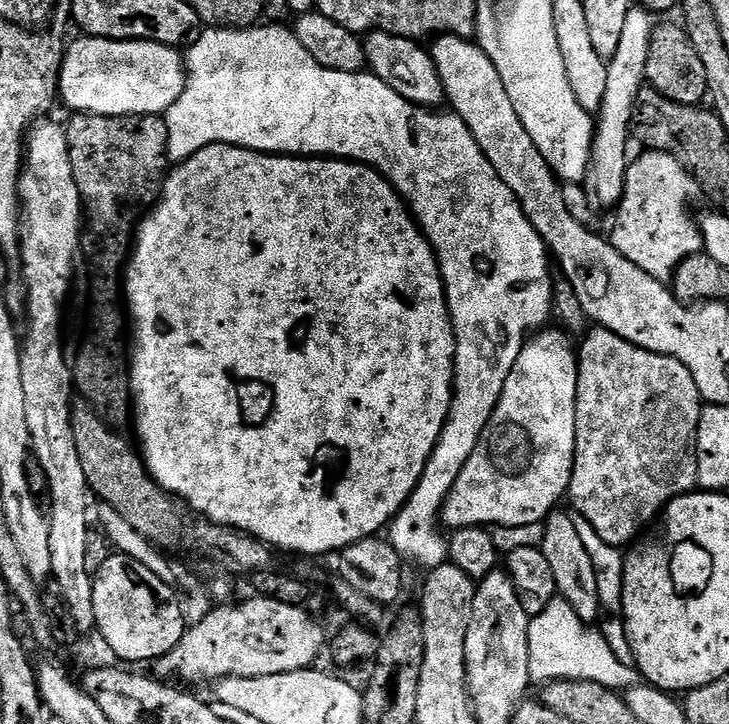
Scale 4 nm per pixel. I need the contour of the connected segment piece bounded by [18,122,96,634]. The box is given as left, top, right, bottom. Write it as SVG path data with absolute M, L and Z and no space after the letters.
M40 122L26 137L24 169L20 171L20 258L19 267L24 267L22 279L28 294L26 321L28 329L22 332L20 365L22 366L22 395L26 398L26 426L30 441L30 452L42 466L48 479L47 495L52 496L52 512L47 513L50 530L50 560L53 583L61 590L67 606L72 612L80 634L91 632L96 625L96 594L92 573L86 570L86 538L88 525L88 496L90 489L82 461L78 458L78 446L74 446L72 406L74 385L68 363L64 357L64 340L60 323L64 320L64 299L70 296L70 281L74 276L74 265L78 259L80 233L84 219L84 205L80 202L78 182L74 182L74 170L70 166L68 133L56 124Z

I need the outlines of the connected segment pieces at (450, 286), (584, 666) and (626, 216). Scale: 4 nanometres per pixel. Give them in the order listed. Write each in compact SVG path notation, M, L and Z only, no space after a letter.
M288 26L214 28L204 30L204 33L200 37L198 36L191 41L192 49L186 52L186 75L182 94L178 98L178 102L174 102L174 106L170 106L166 113L169 161L179 162L190 158L195 152L211 144L236 144L240 148L253 148L256 152L271 152L281 156L354 160L358 164L370 166L375 172L380 172L392 183L392 187L395 188L400 199L408 205L412 219L420 225L420 231L428 240L428 245L436 253L436 261L440 264L440 277L444 280L444 293L448 295L448 312L452 315L452 329L456 332L452 405L448 411L448 420L444 423L442 434L432 451L432 456L426 462L426 470L422 470L422 478L418 482L418 486L410 494L408 501L404 503L404 509L399 512L390 525L390 533L392 532L390 543L394 546L394 550L398 550L401 560L409 565L417 564L418 567L424 568L423 570L436 568L445 563L448 558L448 542L445 533L438 527L442 506L446 502L450 490L458 482L462 468L466 466L466 462L470 462L470 454L474 454L474 446L478 446L478 438L482 438L482 430L486 430L486 426L498 406L498 398L506 386L506 378L510 378L510 370L514 366L514 362L518 362L518 354L524 349L530 333L547 325L544 323L549 323L552 315L553 273L548 272L550 253L545 248L538 230L534 230L534 226L530 226L530 222L524 211L520 209L520 204L514 198L510 186L506 186L506 182L502 182L502 178L498 178L494 166L490 166L490 162L480 153L478 142L474 142L474 134L470 134L466 122L462 122L455 112L451 110L440 112L444 110L429 110L421 108L418 104L411 104L406 98L402 98L402 94L398 94L393 88L386 86L386 82L382 82L377 76L372 75L371 71L339 72L314 62L314 58L310 58L310 54L306 54L306 46L302 46L302 42L298 42L295 31Z
M559 598L552 600L540 614L528 621L529 677L539 682L589 680L607 688L615 688L621 694L636 687L642 680L640 671L631 663L623 664L616 657L611 642L596 630L578 618L578 614L574 614L574 606L570 606L570 602Z
M644 150L639 154L641 156L637 160L635 157L629 163L624 197L620 199L618 211L615 213L616 229L610 233L610 239L622 255L634 262L634 266L642 266L642 270L646 270L646 274L650 274L655 280L668 282L675 276L676 267L682 261L701 255L704 247L704 238L700 235L697 221L694 216L692 220L688 213L688 203L691 202L692 195L697 195L698 188L684 167L669 152Z

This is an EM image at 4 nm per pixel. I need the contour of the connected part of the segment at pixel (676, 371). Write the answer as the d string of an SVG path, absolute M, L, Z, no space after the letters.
M599 326L589 327L579 341L578 363L576 449L568 496L578 515L598 530L602 542L631 545L645 531L643 528L663 513L667 504L697 487L700 391L690 370L673 356L642 350L626 342L626 338L618 338L618 334Z

